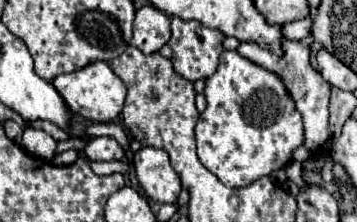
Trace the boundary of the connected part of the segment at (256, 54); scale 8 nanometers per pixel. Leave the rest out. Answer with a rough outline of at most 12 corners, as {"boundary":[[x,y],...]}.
{"boundary":[[240,42],[240,56],[274,72],[304,120],[310,156],[330,140],[332,86],[312,68],[312,44],[282,54]]}

